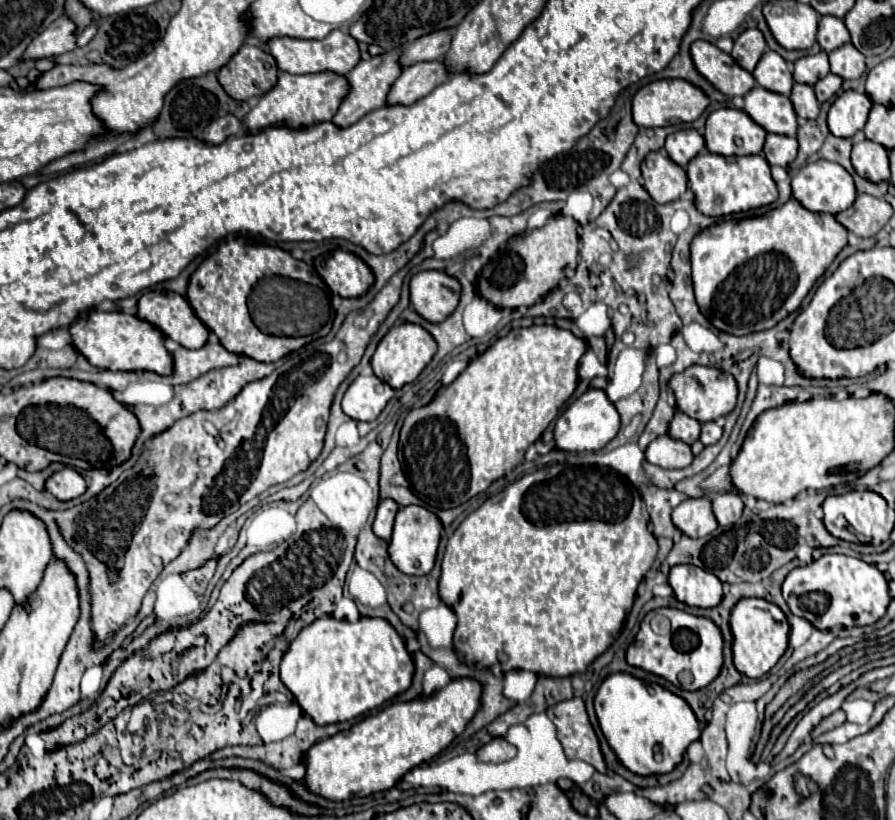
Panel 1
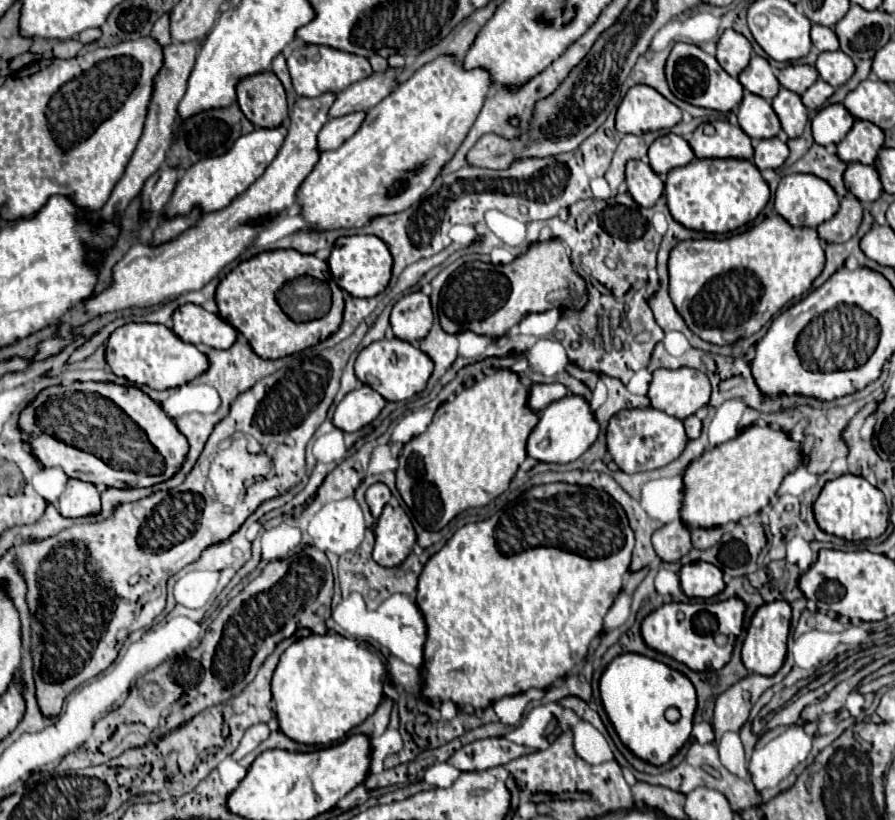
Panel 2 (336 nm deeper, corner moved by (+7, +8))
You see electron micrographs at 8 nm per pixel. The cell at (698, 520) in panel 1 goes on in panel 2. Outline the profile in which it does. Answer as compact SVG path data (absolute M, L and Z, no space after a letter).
M681 520L671 522L653 534L653 548L663 562L679 562L679 558L691 550L689 530Z

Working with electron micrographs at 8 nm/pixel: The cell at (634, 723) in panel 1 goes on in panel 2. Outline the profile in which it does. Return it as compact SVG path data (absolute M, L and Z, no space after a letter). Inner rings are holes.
M621 654L603 672L599 682L601 700L609 720L613 722L621 742L641 760L655 766L665 764L691 736L693 712L697 708L695 686L681 672L647 658L643 654ZM679 706L681 720L671 724L665 720L665 710Z

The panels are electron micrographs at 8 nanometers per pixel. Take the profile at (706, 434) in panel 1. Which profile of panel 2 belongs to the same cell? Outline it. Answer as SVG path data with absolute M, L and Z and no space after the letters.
M689 416L689 418L685 418L683 424L685 424L685 432L687 432L689 440L699 438L699 434L701 434L701 420L699 420L697 416Z

